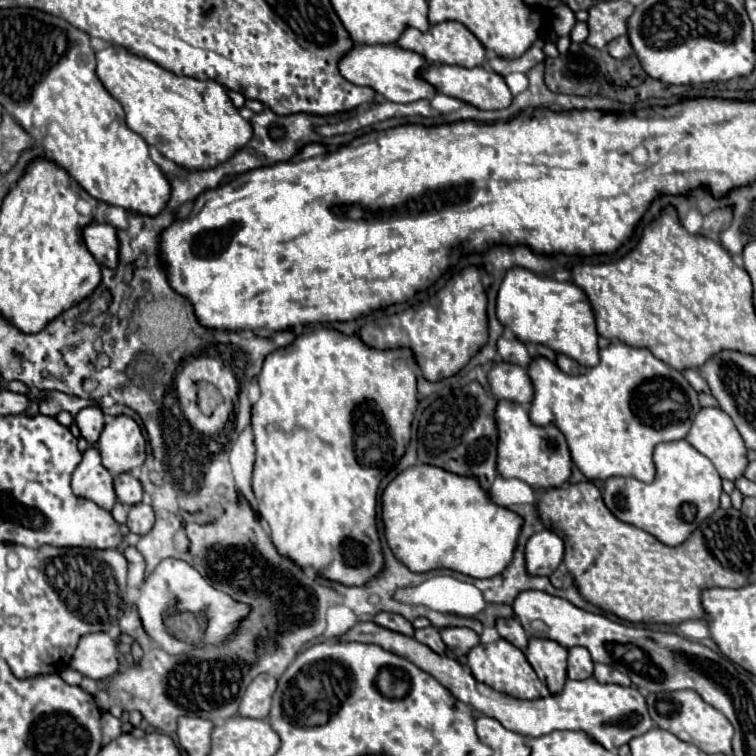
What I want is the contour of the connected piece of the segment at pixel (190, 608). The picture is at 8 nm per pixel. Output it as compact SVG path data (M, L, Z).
M175 558L163 560L145 578L143 586L139 588L139 596L135 600L135 606L139 610L139 616L141 616L141 622L147 630L147 634L153 638L153 642L157 642L169 654L181 654L183 652L183 640L175 638L167 630L165 620L171 618L171 616L167 616L167 612L175 612L175 614L191 612L193 616L203 618L203 622L205 622L203 640L207 640L211 644L225 640L233 632L237 620L241 620L249 612L249 608L245 604L233 602L227 594L223 594L223 592L215 590L211 584L207 584L207 580L193 566L189 566L183 560L175 560Z

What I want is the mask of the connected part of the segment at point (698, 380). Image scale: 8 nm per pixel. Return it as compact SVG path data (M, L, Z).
M693 368L693 370L685 370L683 376L689 380L689 384L697 390L697 392L707 392L709 394L709 388L707 388L707 382L703 380L703 376Z

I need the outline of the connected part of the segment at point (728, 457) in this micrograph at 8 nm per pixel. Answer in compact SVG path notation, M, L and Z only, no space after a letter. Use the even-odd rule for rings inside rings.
M701 408L701 412L697 414L691 432L685 438L697 452L701 452L703 456L707 456L713 466L717 468L719 476L725 480L735 482L737 478L743 476L749 460L747 460L747 448L743 444L743 438L739 436L733 420L719 408Z

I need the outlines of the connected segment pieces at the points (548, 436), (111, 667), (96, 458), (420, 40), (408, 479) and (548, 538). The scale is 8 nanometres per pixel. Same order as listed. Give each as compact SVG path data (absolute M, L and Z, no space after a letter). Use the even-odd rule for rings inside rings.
M499 400L495 416L499 430L497 470L503 478L519 478L535 490L561 488L569 480L573 460L571 460L569 444L563 432L559 432L555 424L547 424L547 426L531 424L529 408L511 400Z
M105 632L87 634L79 640L69 666L79 670L87 678L105 680L119 670L117 642Z
M89 446L83 452L83 460L73 472L73 490L77 496L89 498L105 510L111 510L117 502L113 474L101 464L101 456L95 446Z
M441 22L437 26L431 26L427 34L419 32L417 28L407 28L397 44L405 50L417 52L427 62L433 64L457 64L457 66L473 68L473 66L481 66L487 58L487 50L483 48L483 44L461 22Z
M419 462L415 466L409 466L407 470L403 470L385 488L385 492L383 492L383 524L385 524L385 536L387 536L387 542L389 542L391 550L413 572L431 572L431 570L445 568L445 570L461 572L461 574L471 576L471 578L491 578L491 576L503 572L503 568L507 568L507 564L511 564L513 550L515 550L515 540L519 540L519 524L523 524L523 518L517 512L495 504L491 500L489 492L485 488L479 488L479 480L475 480L475 476L455 476L453 472L443 472L443 468L435 468L435 466L429 466L429 464L421 464Z
M547 528L535 532L527 542L525 562L529 574L551 576L563 564L563 540Z

